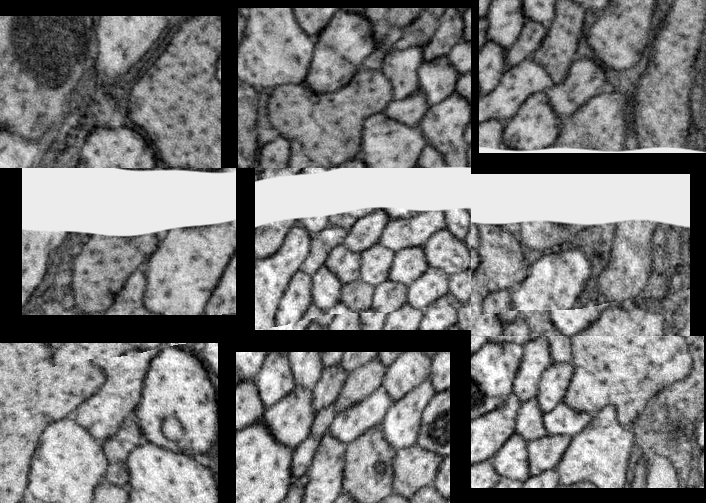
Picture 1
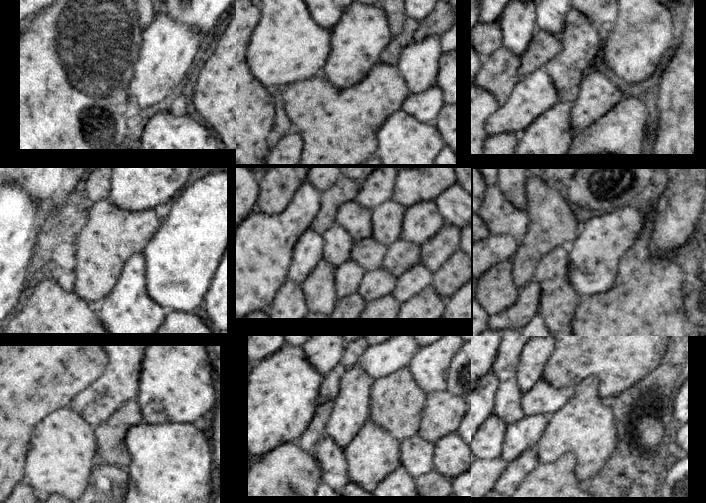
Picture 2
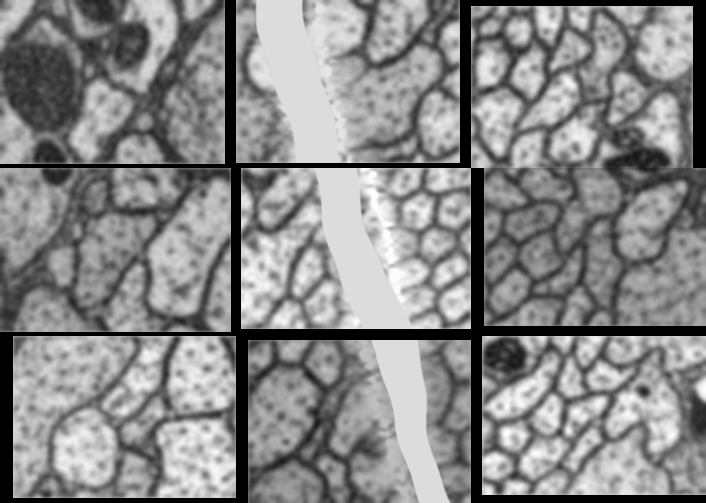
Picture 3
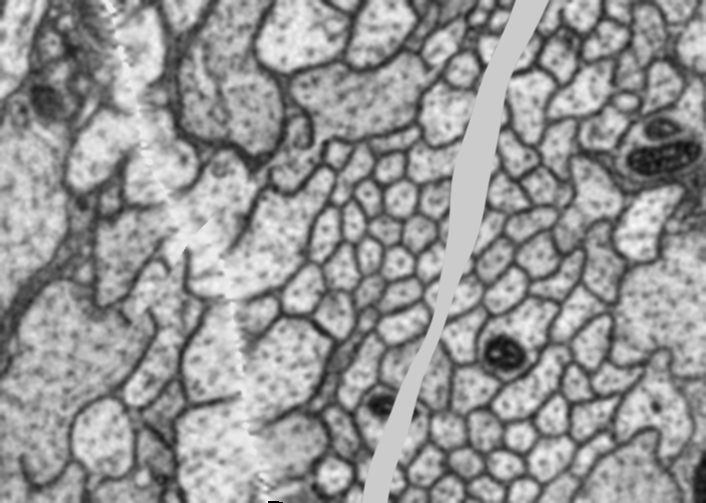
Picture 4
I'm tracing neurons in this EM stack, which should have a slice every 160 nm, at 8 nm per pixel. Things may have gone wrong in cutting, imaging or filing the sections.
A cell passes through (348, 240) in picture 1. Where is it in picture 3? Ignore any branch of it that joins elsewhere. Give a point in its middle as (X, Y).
(407, 178)

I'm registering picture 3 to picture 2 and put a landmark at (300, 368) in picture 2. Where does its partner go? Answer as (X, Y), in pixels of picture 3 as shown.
(285, 393)

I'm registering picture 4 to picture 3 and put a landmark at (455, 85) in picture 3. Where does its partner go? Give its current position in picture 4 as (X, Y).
(444, 84)

